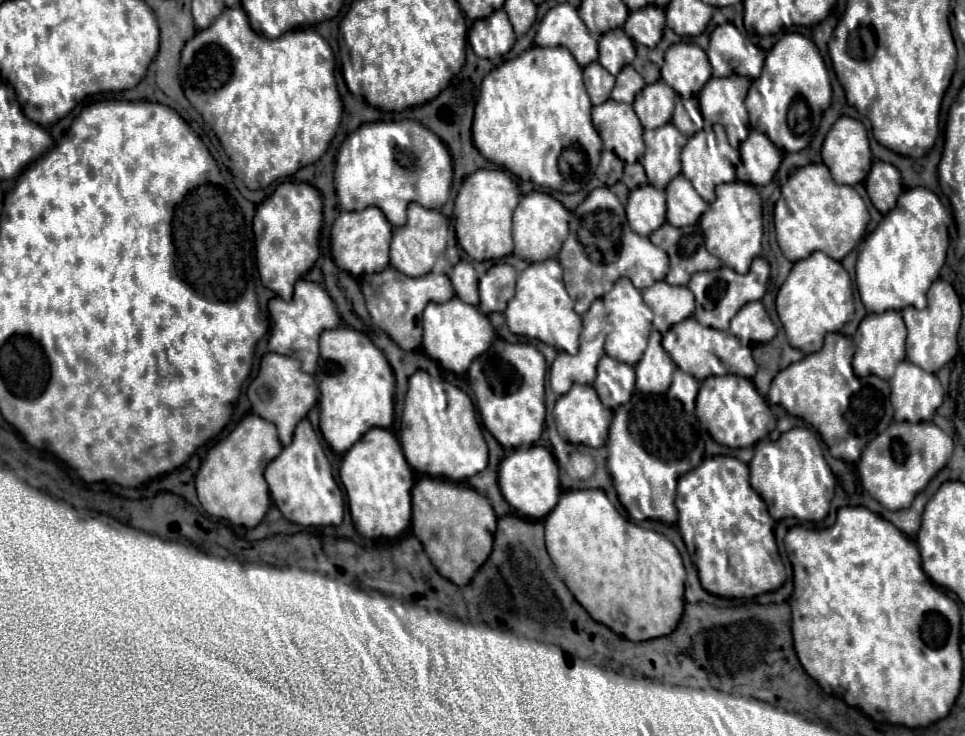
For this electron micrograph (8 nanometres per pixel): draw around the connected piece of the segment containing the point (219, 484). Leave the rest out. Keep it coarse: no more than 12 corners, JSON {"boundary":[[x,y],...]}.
{"boundary":[[257,414],[217,442],[195,486],[201,506],[257,526],[271,506],[263,478],[281,452]]}

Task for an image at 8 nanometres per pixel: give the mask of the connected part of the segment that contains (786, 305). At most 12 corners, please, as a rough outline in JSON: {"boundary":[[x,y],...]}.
{"boundary":[[823,252],[777,294],[793,348],[823,346],[855,314],[851,278]]}

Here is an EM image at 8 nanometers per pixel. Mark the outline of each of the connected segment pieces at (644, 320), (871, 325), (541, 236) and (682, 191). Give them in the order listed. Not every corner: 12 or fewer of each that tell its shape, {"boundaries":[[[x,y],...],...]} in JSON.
{"boundaries":[[[629,278],[603,296],[605,352],[635,366],[653,312]],[[901,312],[867,314],[853,372],[889,380],[905,360]],[[549,194],[522,196],[515,254],[557,258],[571,212]],[[685,176],[667,186],[667,222],[683,228],[709,208]]]}

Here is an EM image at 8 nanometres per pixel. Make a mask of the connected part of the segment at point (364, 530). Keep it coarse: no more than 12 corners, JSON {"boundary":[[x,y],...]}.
{"boundary":[[371,428],[341,462],[365,538],[411,524],[413,470],[399,440]]}

